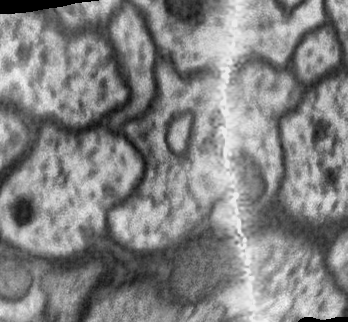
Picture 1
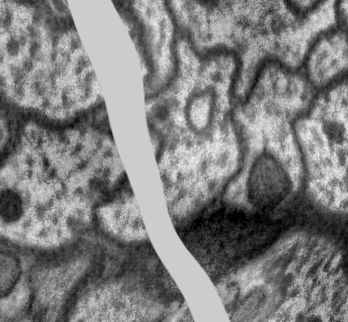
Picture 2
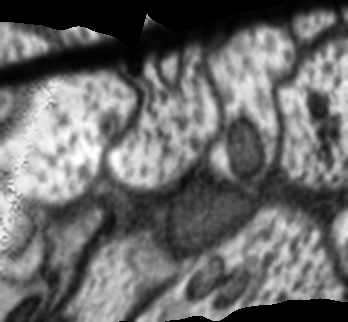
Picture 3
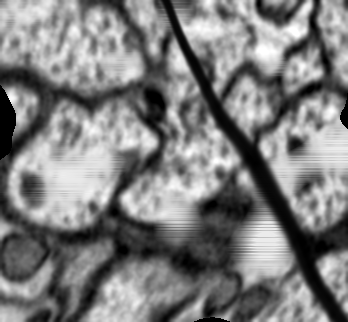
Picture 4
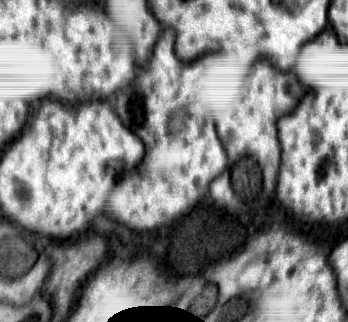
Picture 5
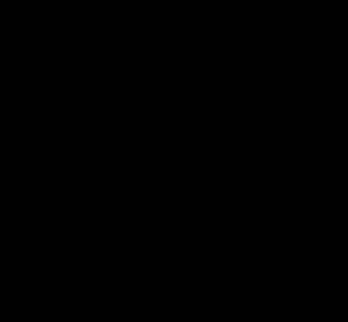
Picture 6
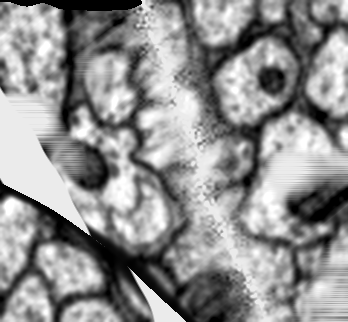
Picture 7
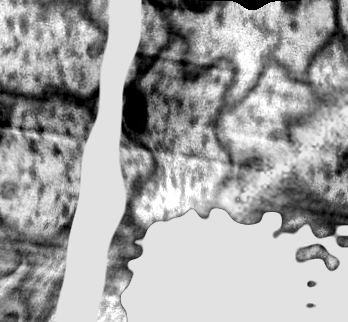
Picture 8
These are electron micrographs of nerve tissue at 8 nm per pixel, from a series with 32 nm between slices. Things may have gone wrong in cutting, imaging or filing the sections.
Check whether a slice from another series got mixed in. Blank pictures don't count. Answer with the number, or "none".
7

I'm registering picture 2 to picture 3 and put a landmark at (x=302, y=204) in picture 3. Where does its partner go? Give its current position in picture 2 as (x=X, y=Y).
(x=330, y=225)

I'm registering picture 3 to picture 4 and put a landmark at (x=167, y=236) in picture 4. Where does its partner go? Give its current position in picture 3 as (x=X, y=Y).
(x=150, y=204)

